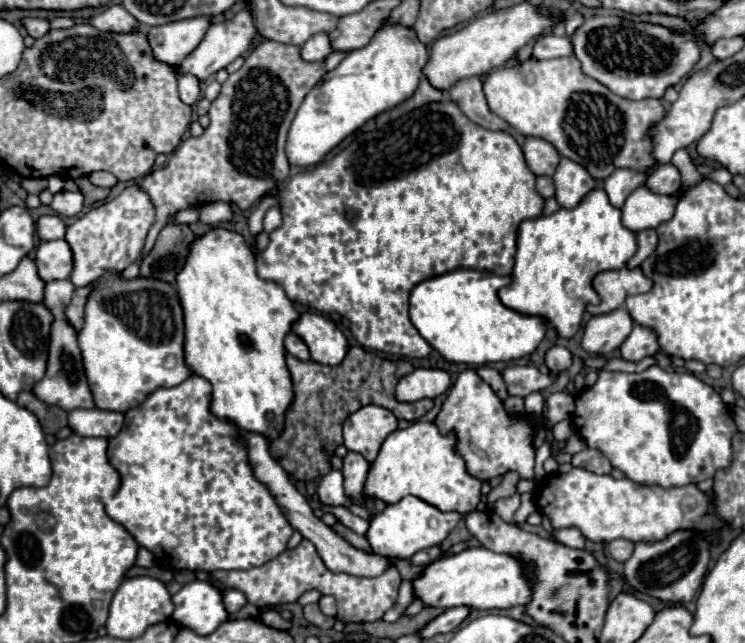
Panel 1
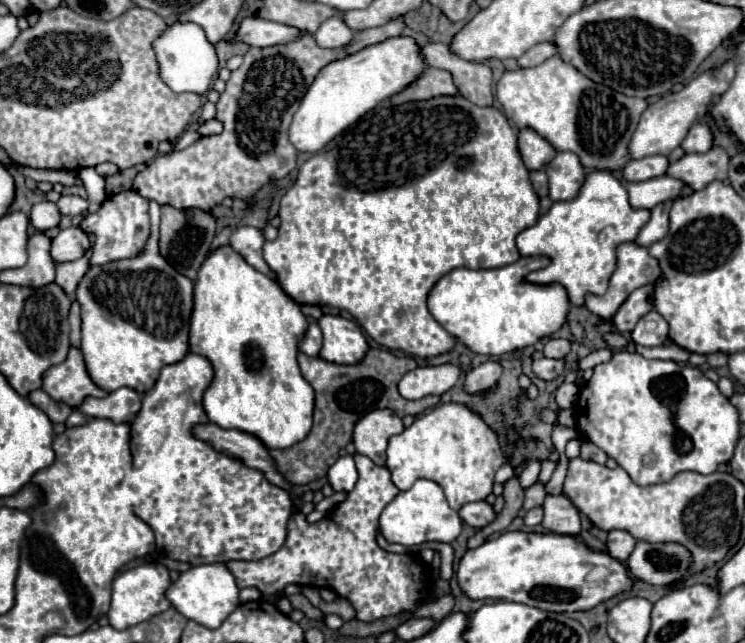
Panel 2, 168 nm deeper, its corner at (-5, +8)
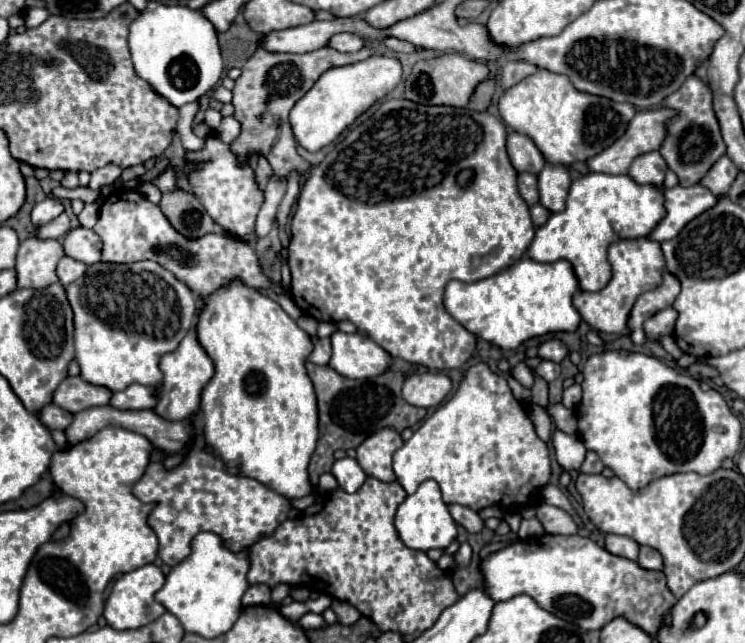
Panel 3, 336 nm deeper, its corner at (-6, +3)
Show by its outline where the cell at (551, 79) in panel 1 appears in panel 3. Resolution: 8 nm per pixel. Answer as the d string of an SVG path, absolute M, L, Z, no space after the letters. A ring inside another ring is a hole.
M538 69L534 75L508 87L500 97L498 109L508 127L528 135L544 153L544 159L556 165L570 165L596 157L626 133L636 115L634 105L578 91L566 75L548 69Z

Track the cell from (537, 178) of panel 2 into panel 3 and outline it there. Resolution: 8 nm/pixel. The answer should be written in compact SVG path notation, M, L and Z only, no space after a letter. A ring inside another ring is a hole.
M520 173L518 175L518 189L528 205L538 203L538 179L534 173Z

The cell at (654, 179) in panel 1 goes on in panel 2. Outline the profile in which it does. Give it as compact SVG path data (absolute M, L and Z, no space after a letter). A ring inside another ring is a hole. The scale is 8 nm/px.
M715 146L705 154L687 154L681 160L669 164L667 174L683 180L693 190L705 188L713 180L725 180L729 166L729 154Z

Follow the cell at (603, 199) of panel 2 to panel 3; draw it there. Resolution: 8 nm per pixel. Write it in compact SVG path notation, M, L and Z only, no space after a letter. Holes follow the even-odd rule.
M588 173L576 179L570 185L570 193L566 199L566 209L560 213L552 213L550 219L536 229L536 235L528 247L528 257L534 261L558 261L566 259L572 263L574 273L578 277L582 291L600 291L612 277L612 267L608 265L608 247L622 239L646 237L656 223L664 217L664 195L654 185L636 185L628 175L606 175L606 173Z

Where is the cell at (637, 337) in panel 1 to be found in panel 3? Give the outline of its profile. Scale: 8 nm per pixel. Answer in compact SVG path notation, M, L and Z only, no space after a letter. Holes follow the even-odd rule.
M672 307L662 309L660 313L648 317L648 321L644 321L644 333L650 341L660 341L664 335L672 335L674 333L674 323L676 323L676 311Z

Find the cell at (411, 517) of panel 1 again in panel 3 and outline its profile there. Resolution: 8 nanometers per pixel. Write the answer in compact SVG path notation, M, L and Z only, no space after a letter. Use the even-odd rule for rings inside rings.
M424 481L414 495L408 495L396 511L394 519L398 537L410 549L428 551L428 549L446 549L456 539L456 521L452 519L448 505L442 501L442 493L436 481Z

